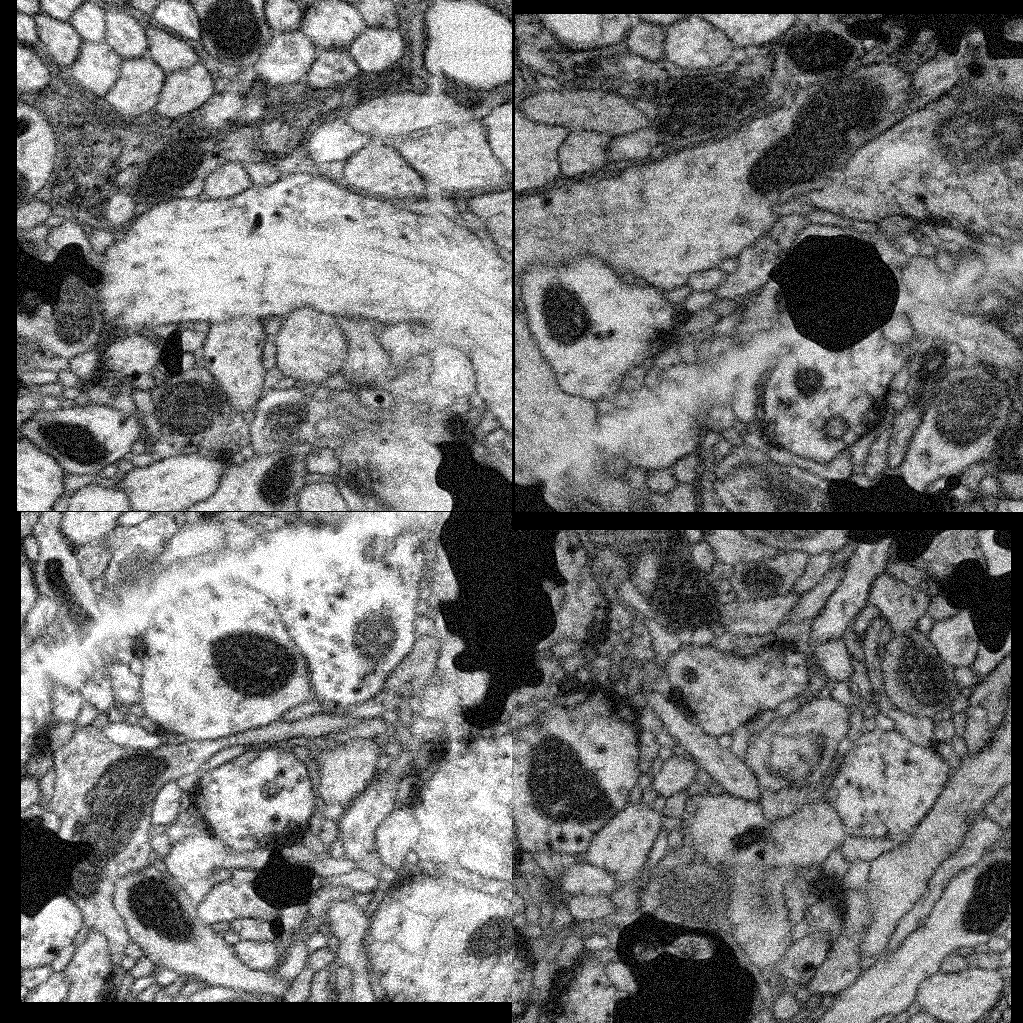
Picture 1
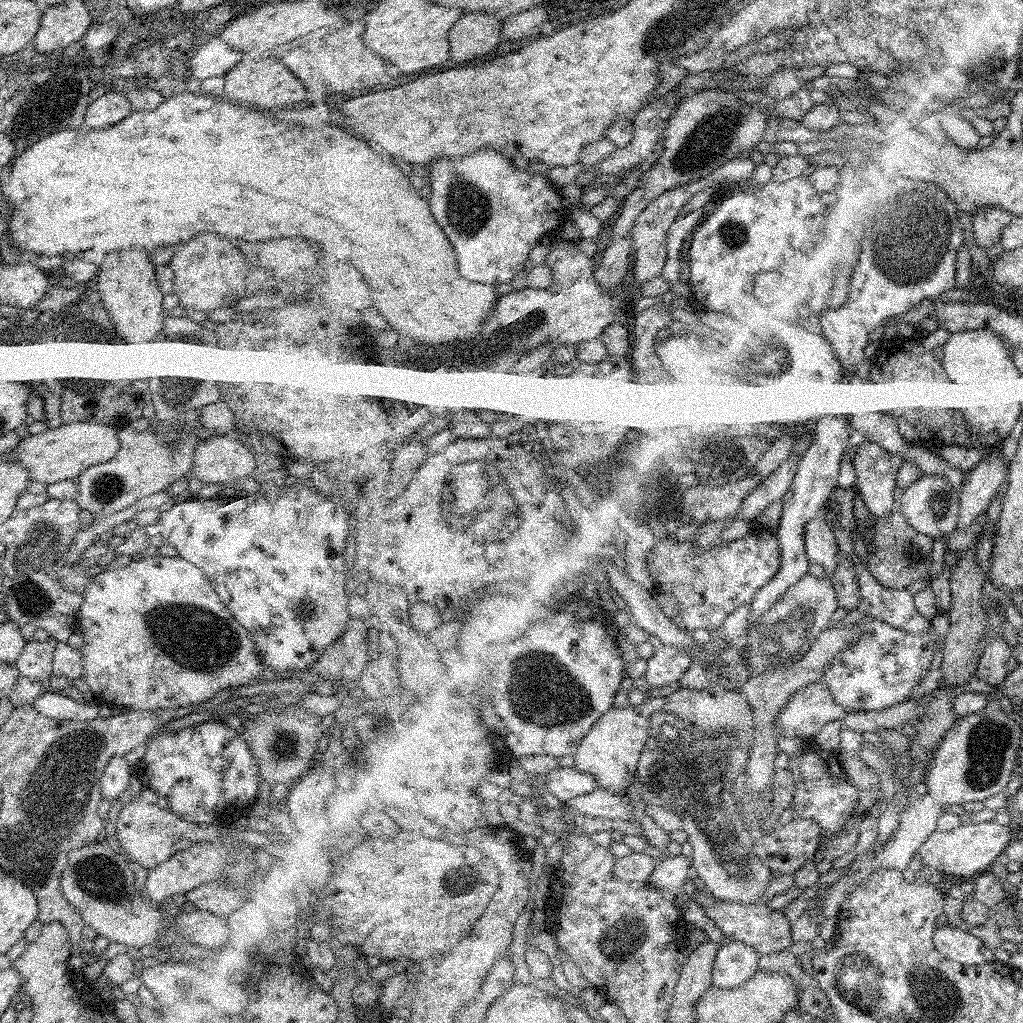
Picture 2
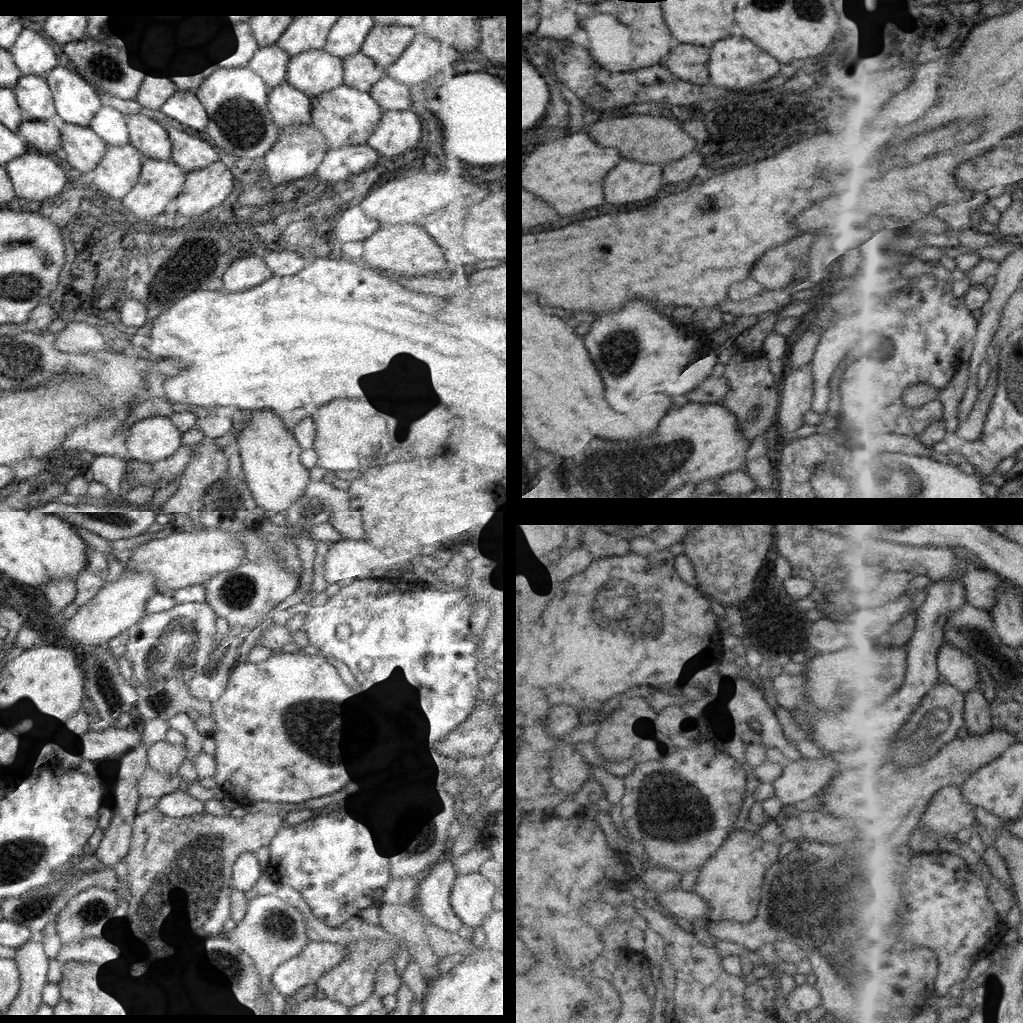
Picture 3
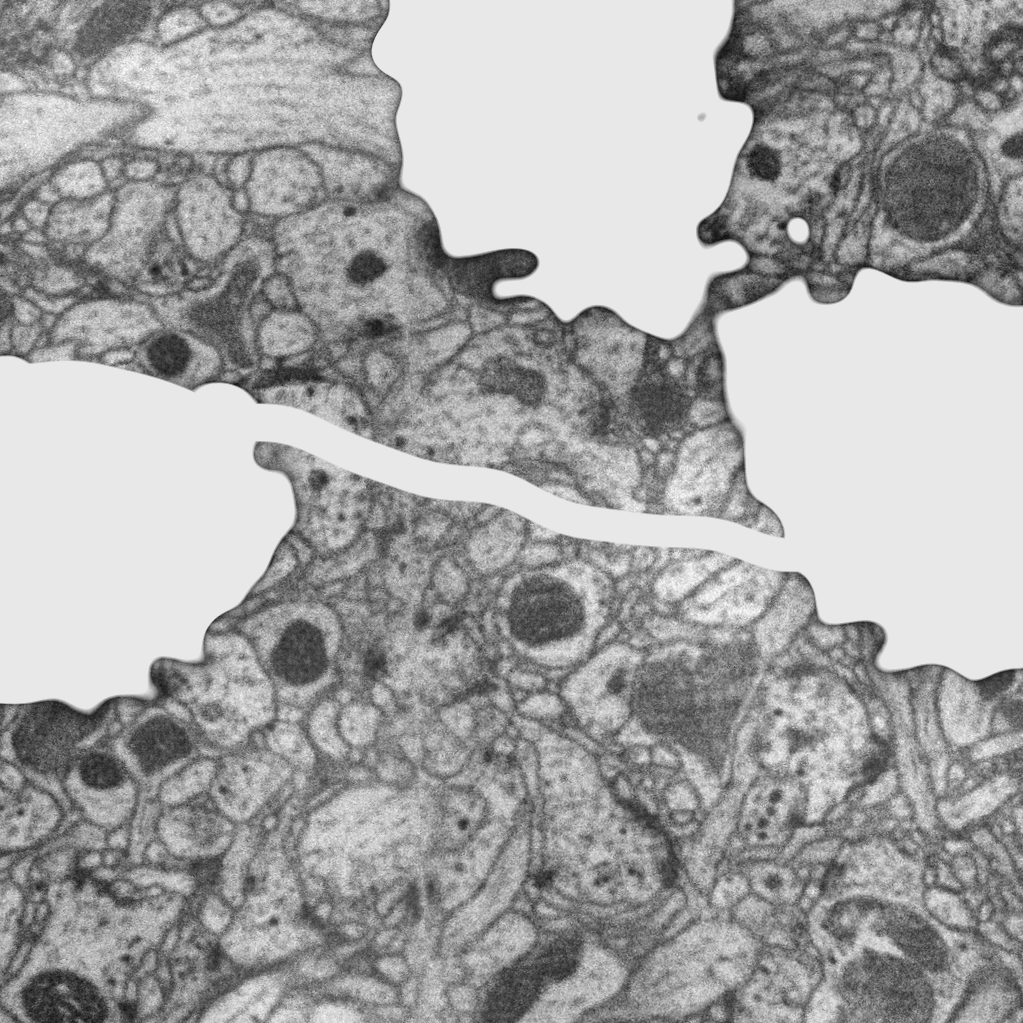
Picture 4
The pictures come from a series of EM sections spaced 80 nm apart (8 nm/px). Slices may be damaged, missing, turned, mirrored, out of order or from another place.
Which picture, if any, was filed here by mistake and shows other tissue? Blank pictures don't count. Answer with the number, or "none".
none

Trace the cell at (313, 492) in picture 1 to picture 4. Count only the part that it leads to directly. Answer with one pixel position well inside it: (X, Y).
(282, 335)

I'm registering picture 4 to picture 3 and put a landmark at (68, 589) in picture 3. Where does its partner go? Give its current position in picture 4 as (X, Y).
(1, 347)

